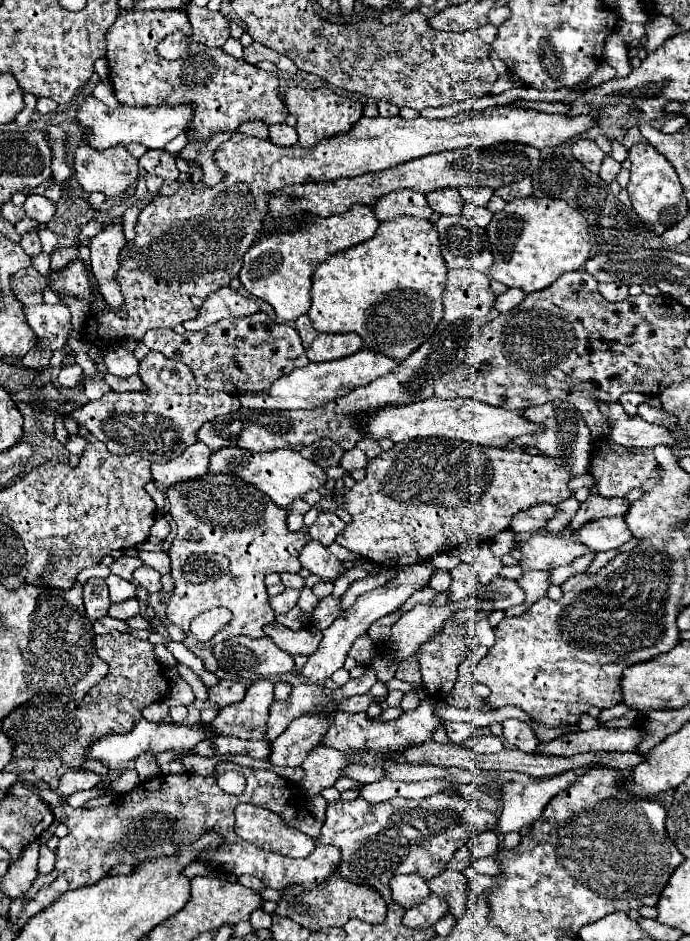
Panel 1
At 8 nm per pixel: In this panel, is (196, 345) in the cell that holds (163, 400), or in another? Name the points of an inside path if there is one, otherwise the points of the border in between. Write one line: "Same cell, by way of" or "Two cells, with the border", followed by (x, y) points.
Two cells, with the border (151, 351), (161, 352), (167, 358), (185, 363), (191, 369), (194, 381), (199, 386), (220, 390), (221, 392), (238, 397)

